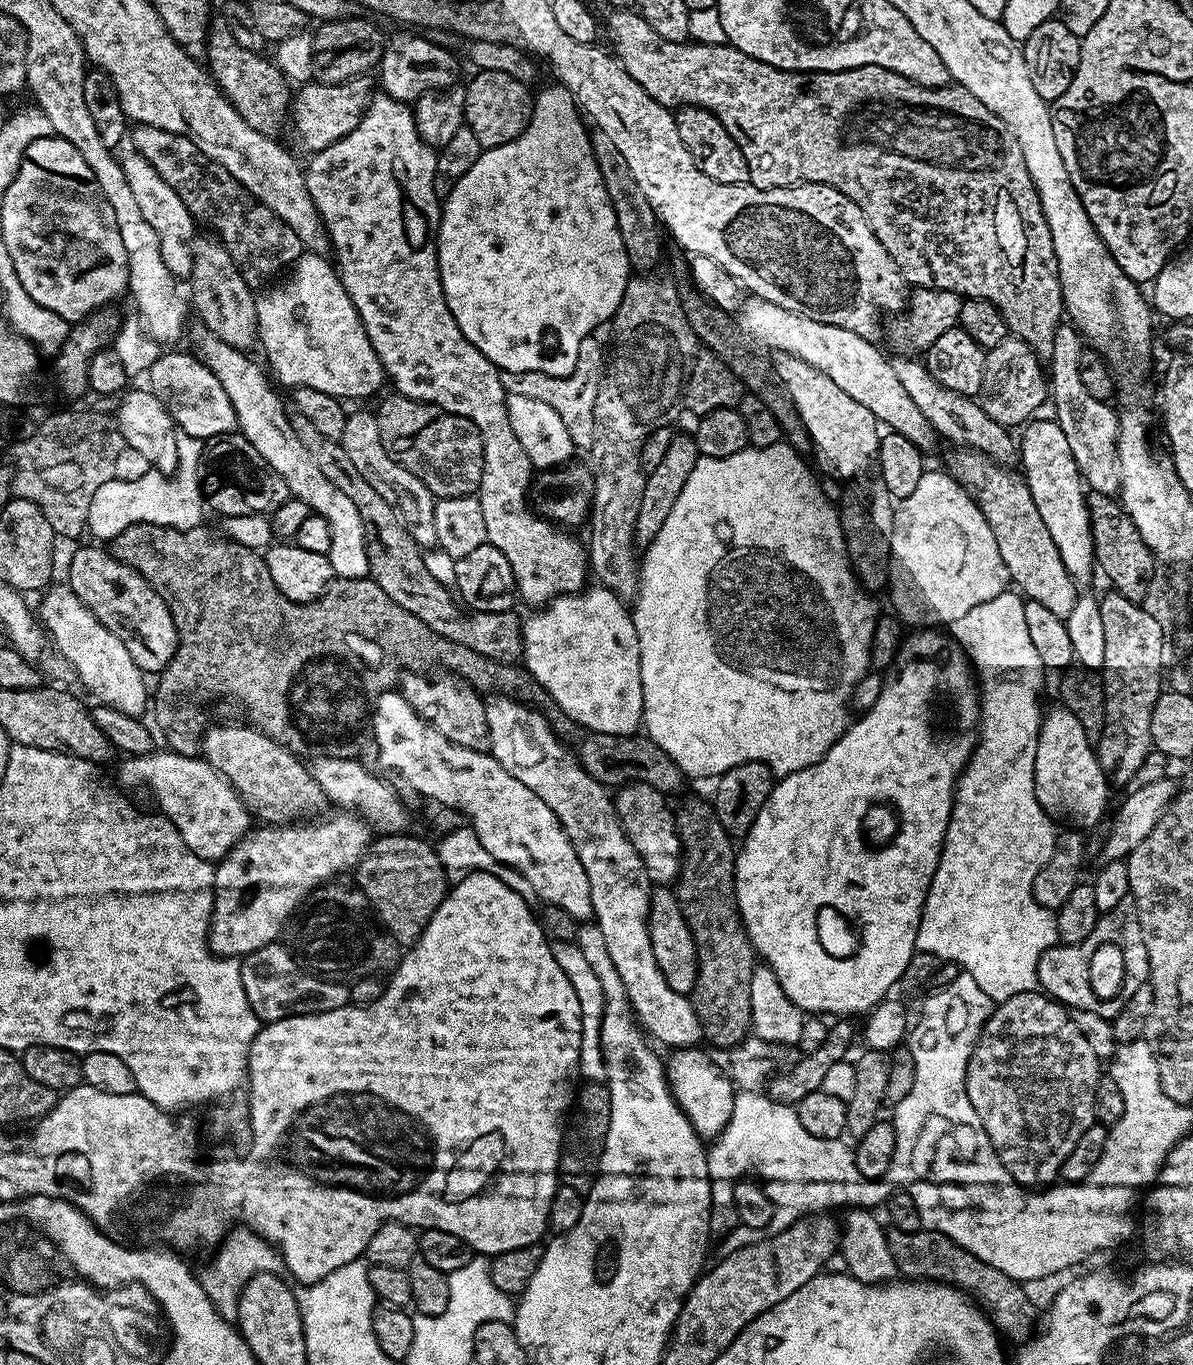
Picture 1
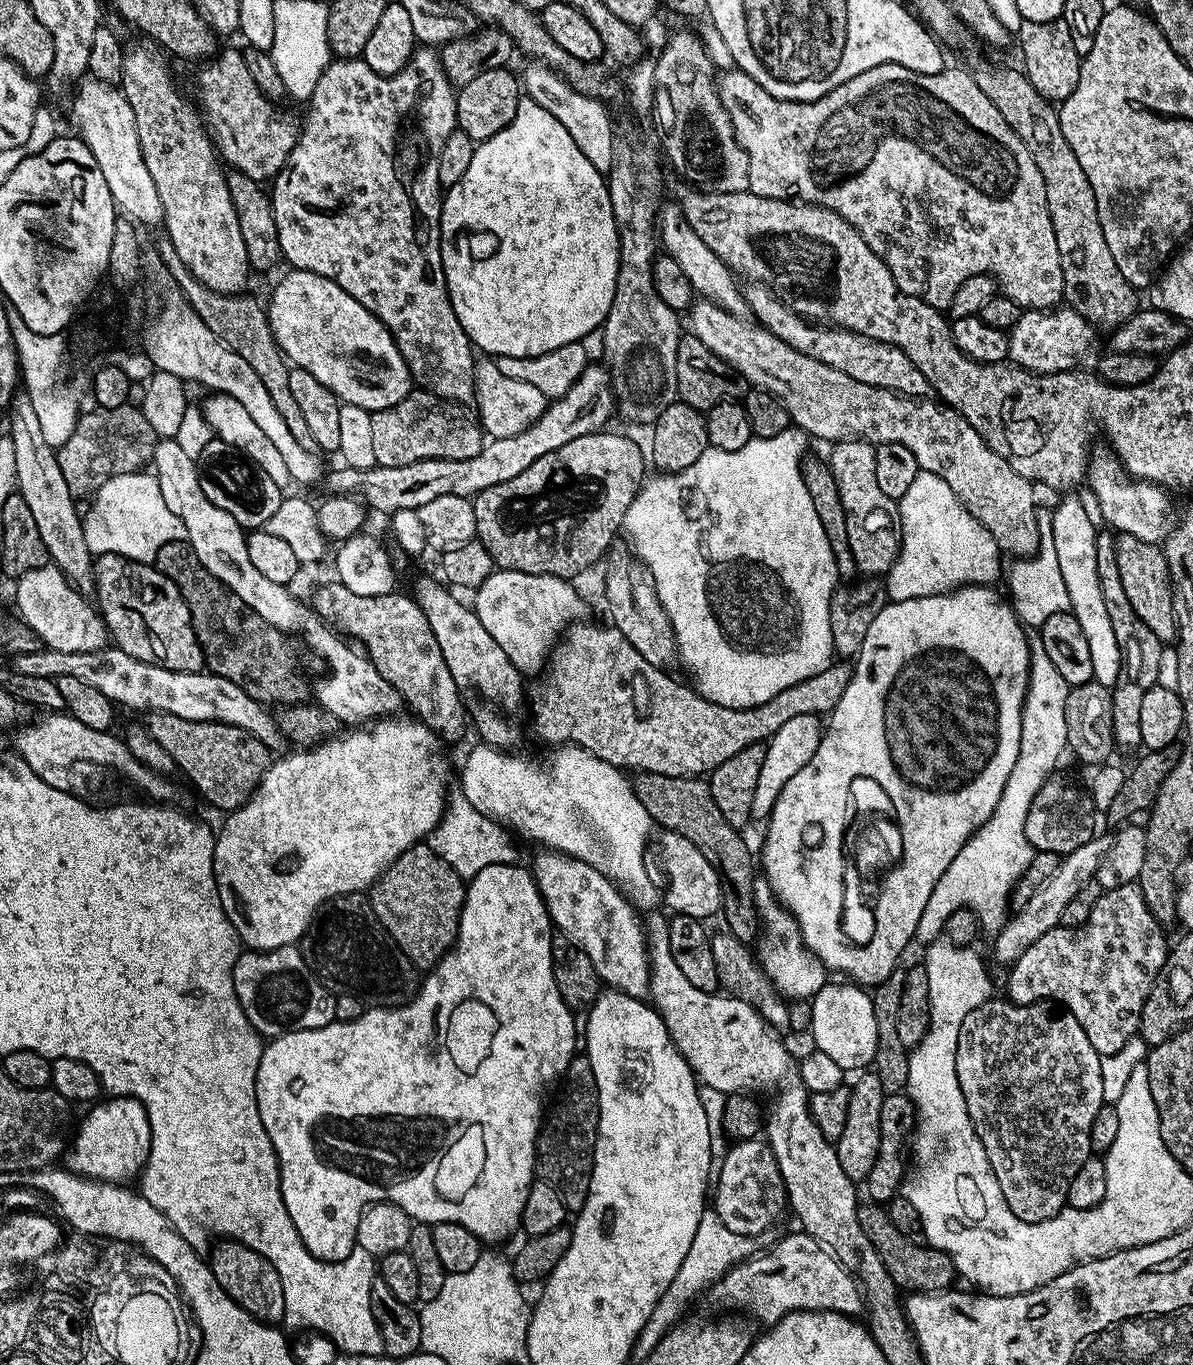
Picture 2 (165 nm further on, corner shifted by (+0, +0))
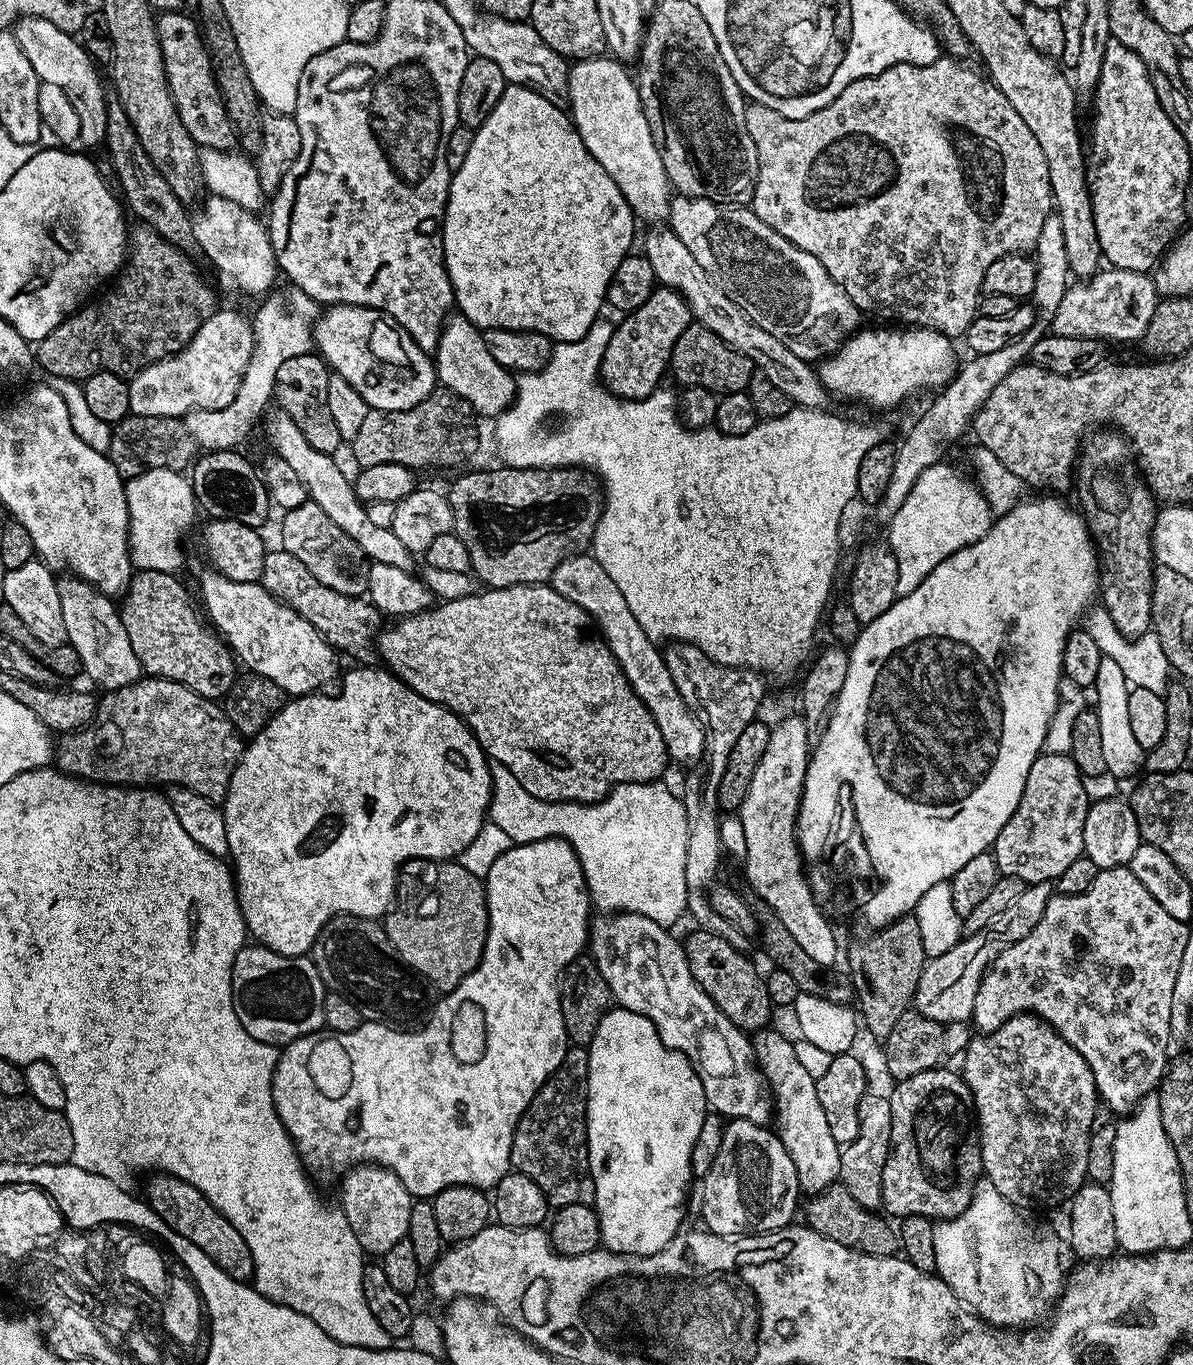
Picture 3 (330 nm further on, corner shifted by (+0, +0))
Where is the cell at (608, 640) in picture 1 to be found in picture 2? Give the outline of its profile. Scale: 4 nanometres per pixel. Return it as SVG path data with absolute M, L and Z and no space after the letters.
M502 568L493 570L486 578L486 582L482 582L475 588L474 611L476 616L482 622L482 626L486 626L490 638L494 638L494 642L498 642L498 646L502 646L502 650L506 650L510 662L522 674L538 671L540 664L547 665L561 633L567 629L568 625L583 621L587 617L584 615L587 614L588 608L584 605L583 598L571 588L572 586L569 581L557 576L522 574L518 570Z

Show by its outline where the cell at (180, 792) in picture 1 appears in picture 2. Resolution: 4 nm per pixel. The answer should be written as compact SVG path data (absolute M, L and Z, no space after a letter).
M67 713L43 715L42 720L21 727L16 736L15 751L36 773L48 776L52 770L65 771L74 762L94 762L99 769L112 770L122 778L130 780L149 792L151 799L164 802L168 796L168 784L163 775L152 772L144 763L138 762L131 754L127 741L114 736L111 731L100 731L83 725Z

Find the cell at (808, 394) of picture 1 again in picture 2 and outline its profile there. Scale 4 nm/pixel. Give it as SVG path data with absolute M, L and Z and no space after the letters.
M841 440L831 445L832 453L826 456L828 468L834 474L834 482L838 482L838 498L842 498L842 510L846 510L846 531L850 534L850 550L854 554L854 562L856 563L857 573L868 576L883 577L894 566L894 562L900 553L900 543L902 542L902 522L900 521L900 506L899 503L890 498L886 498L886 494L882 494L882 489L878 487L878 477L874 474L874 454L875 447L869 444L866 440Z

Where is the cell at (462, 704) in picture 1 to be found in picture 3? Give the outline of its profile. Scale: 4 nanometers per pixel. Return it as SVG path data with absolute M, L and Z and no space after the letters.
M274 548L268 552L263 560L260 583L280 603L306 618L337 651L354 656L358 662L372 662L377 659L376 641L384 618L371 601L363 597L340 594L328 586L323 586L294 554L283 548Z

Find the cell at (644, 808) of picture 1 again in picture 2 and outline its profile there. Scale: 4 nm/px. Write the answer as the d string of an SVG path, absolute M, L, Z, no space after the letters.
M661 831L660 835L660 864L664 867L664 872L668 875L668 889L663 889L662 900L668 903L671 910L678 916L689 916L695 920L707 921L707 916L712 916L721 911L724 903L724 890L720 875L714 870L714 866L710 866L710 862L706 862L706 858L702 858L702 850L698 850L698 846L694 846L694 842L690 842L690 838L682 838L682 834L674 834L673 832Z

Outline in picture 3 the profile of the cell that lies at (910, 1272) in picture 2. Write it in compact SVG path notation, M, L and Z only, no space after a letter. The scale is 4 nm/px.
M837 1182L809 1200L811 1201L806 1208L805 1221L815 1232L830 1238L831 1241L841 1243L848 1249L874 1257L888 1257L897 1253L898 1234L893 1225L891 1228L888 1224L890 1222L883 1215L859 1206L844 1185Z

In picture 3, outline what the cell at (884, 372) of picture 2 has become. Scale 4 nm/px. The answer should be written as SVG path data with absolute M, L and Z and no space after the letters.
M676 194L672 197L670 227L674 234L678 234L678 238L682 238L683 244L690 249L690 254L694 254L696 261L702 265L702 270L706 270L706 274L710 274L710 278L713 282L715 282L716 285L718 285L753 322L755 322L755 324L762 326L762 330L767 330L770 334L774 334L774 338L778 338L778 342L782 342L790 350L794 350L794 354L798 354L798 358L809 362L819 362L831 356L832 353L848 339L850 334L855 333L857 329L861 327L860 319L862 319L862 313L860 309L854 306L854 302L848 297L846 290L842 290L842 286L838 286L838 282L834 282L834 278L830 278L830 274L826 274L826 266L822 266L822 262L818 258L814 258L814 254L802 250L794 242L782 238L782 234L778 234L778 230L766 226L766 222L762 222L762 218L758 218L758 214L754 214L751 207L741 206L739 204L715 204L713 200L707 200L706 198Z

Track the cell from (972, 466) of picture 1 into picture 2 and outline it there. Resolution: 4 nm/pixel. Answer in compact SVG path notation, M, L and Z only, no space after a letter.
M697 299L687 316L689 322L692 323L691 335L696 336L698 342L703 342L708 349L714 350L718 358L734 366L738 374L742 374L751 387L761 388L774 394L774 398L778 398L782 406L786 406L792 424L801 432L809 437L817 436L820 440L828 440L827 442L866 440L873 446L890 442L898 442L906 446L906 450L914 454L921 472L938 474L938 478L942 478L942 482L946 482L946 486L954 490L954 494L960 499L960 505L970 510L970 514L974 514L974 518L978 518L978 522L982 522L982 526L990 530L1001 553L1012 558L1019 558L1030 557L1036 551L1040 536L1039 527L1036 524L1038 504L1036 504L1035 490L1037 489L1033 481L1022 478L1022 474L1018 474L1018 470L1014 470L1014 466L1010 466L1006 458L999 456L984 441L982 434L978 434L978 430L974 430L974 426L970 426L970 422L966 422L966 418L959 412L932 398L899 396L896 392L885 388L866 386L866 382L858 382L850 378L850 374L842 374L842 370L834 370L834 366L826 366L826 362L818 362L794 350L759 323L751 322L750 324L747 321L749 319L727 312L725 308L718 307L712 300Z

